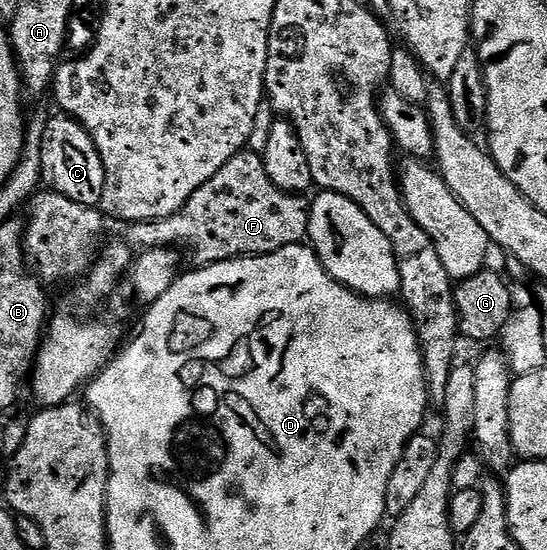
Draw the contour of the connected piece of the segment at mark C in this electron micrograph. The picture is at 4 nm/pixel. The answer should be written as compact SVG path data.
M51 115L42 139L42 178L47 189L59 192L64 198L72 198L72 202L91 206L102 203L106 181L102 159L86 127L71 116Z

